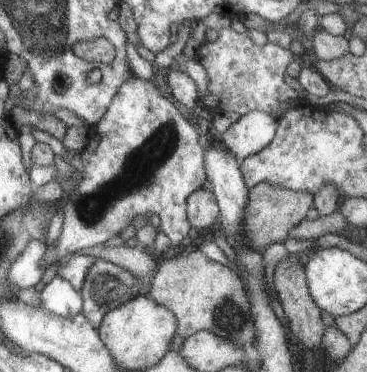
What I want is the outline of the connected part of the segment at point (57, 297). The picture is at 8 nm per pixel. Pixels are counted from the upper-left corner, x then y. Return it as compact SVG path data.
M60 274L45 281L39 290L41 306L60 317L78 314L84 310L84 296Z

